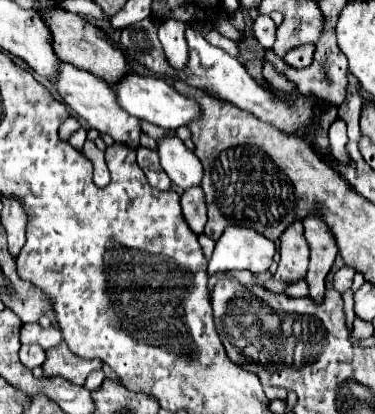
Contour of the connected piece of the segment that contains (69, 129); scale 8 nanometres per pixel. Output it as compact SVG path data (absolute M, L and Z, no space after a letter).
M70 116L70 118L62 124L62 128L60 128L60 138L62 138L62 140L68 140L78 128L80 128L78 118L76 118L76 116Z

